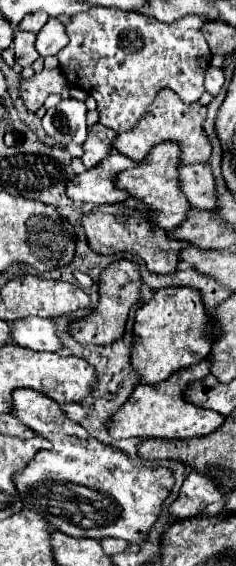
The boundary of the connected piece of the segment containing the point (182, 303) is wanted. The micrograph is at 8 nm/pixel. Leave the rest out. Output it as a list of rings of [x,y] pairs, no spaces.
[[[162,288],[136,310],[132,328],[132,366],[140,372],[140,382],[158,384],[172,372],[202,362],[212,348],[218,328],[210,324],[200,292],[194,288]]]

